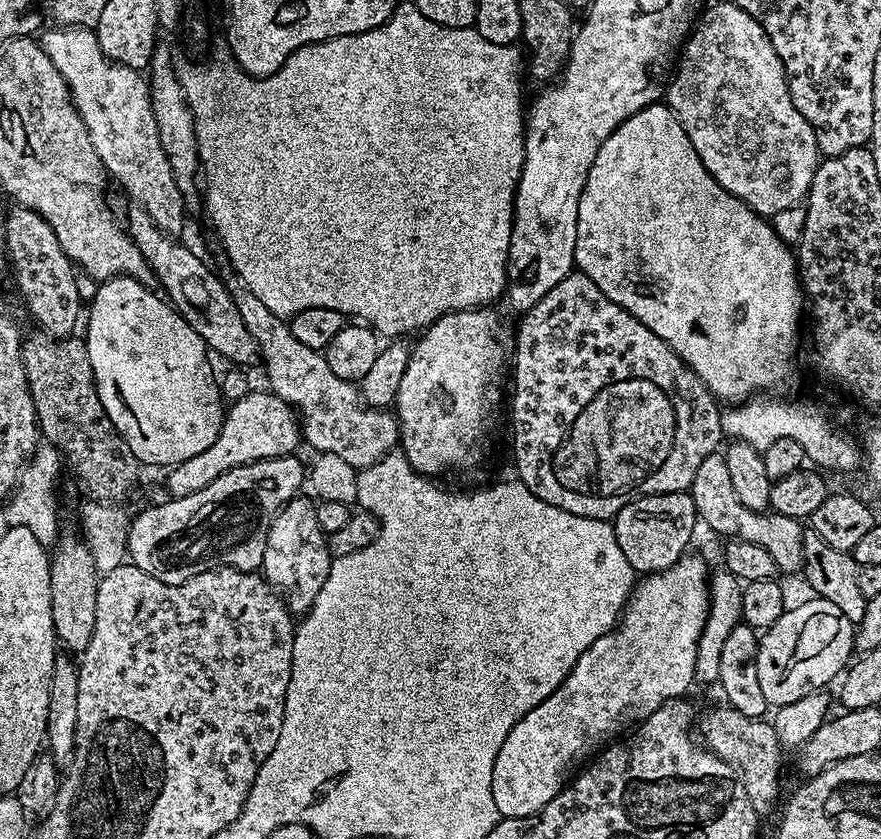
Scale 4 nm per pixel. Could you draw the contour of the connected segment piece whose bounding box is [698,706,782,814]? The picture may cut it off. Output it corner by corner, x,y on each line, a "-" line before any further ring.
727,706
712,708
698,720
698,736
705,748
726,762
740,777
754,810
758,814
768,812
776,804
776,791
780,788
780,739
774,726
764,718
750,718
738,714
738,710

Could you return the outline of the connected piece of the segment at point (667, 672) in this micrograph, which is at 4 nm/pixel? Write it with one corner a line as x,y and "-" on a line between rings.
686,554
664,572
647,573
633,587
632,595
628,597
628,603
625,604
615,629
599,636
582,654
582,658
574,662
562,686
558,686
558,690
550,694
550,698
534,706
534,710
530,710
530,714
526,714
526,718
519,720
510,734
506,734
506,742
502,742
498,758
494,758
492,779
494,806
498,806
501,817
526,818
542,810
542,806
546,806
564,789
573,773
589,757
599,753
625,730
650,718
650,714
654,714
658,706
681,699
687,693
684,691
694,684
698,646
702,630
708,621
710,567
702,557
692,555

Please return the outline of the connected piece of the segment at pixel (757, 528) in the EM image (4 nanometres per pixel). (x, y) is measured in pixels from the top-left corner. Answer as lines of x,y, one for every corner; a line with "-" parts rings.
714,451
702,461
702,466
698,466
698,474
694,474
690,491
694,498
694,510
703,527
705,524
710,531
728,536
724,538
745,540
754,546
762,546
762,550
770,550
770,556
781,573
799,573
803,569
805,525
794,518
786,518
786,514
771,510
755,512
748,506
742,506
734,491
723,451

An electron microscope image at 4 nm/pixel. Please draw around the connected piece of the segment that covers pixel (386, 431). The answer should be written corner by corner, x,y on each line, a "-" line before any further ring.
239,279
227,281
228,291
234,298
234,306
238,306
238,314
242,314
242,322
246,322
246,330
254,334
254,340
260,351
259,359
264,360
264,372
268,375
267,387
278,398
282,398
294,409
301,425
302,440
313,448
313,453
338,454
338,458
350,462
357,470
374,466
388,452
397,447
400,438
400,421
391,411
382,408
369,408
364,402
361,389
353,381
338,378
334,370
326,362
323,352
310,350
303,342
294,338
289,321
285,317
274,314
254,293
245,288

